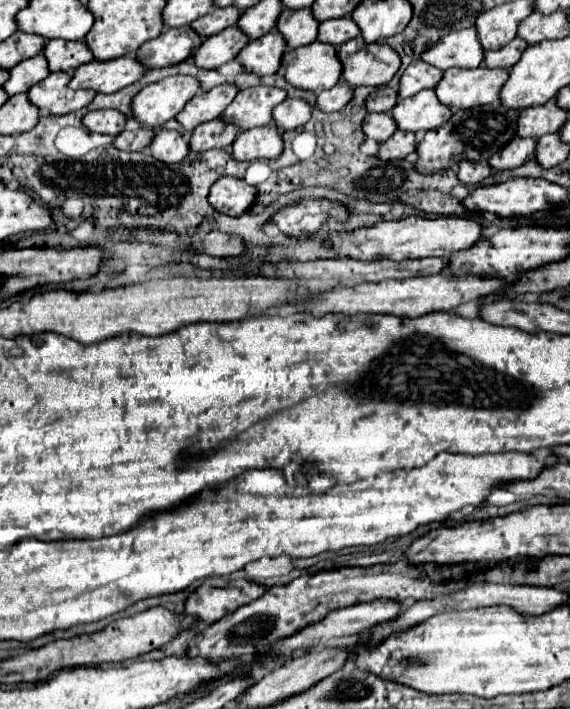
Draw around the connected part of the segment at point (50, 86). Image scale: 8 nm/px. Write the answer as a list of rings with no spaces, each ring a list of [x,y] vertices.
[[[52,72],[46,80],[28,90],[30,102],[40,110],[48,110],[50,114],[70,114],[94,100],[96,92],[90,90],[72,90],[68,82],[72,80],[72,72]]]

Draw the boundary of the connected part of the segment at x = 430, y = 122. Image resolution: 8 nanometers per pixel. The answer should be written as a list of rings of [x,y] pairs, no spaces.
[[[426,88],[416,96],[400,100],[392,110],[398,128],[406,132],[426,132],[438,128],[440,124],[446,124],[452,114],[452,108],[446,108],[446,104],[438,104],[434,88]]]

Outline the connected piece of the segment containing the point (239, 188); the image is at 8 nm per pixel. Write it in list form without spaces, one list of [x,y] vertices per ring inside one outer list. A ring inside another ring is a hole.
[[[220,176],[210,188],[210,204],[228,216],[242,216],[256,200],[256,186],[242,178]]]

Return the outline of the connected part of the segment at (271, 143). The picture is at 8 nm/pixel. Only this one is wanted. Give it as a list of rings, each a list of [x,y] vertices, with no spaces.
[[[274,124],[262,128],[250,128],[238,134],[238,140],[232,146],[234,160],[270,160],[278,158],[284,152],[282,132]]]

